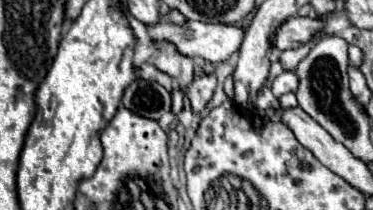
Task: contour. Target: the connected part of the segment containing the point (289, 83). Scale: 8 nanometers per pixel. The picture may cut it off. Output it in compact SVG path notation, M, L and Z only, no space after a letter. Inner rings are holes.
M283 72L281 76L275 78L275 82L271 86L271 92L279 98L279 96L283 96L287 92L295 92L297 90L297 84L299 84L299 80L297 80L297 74L295 72Z

